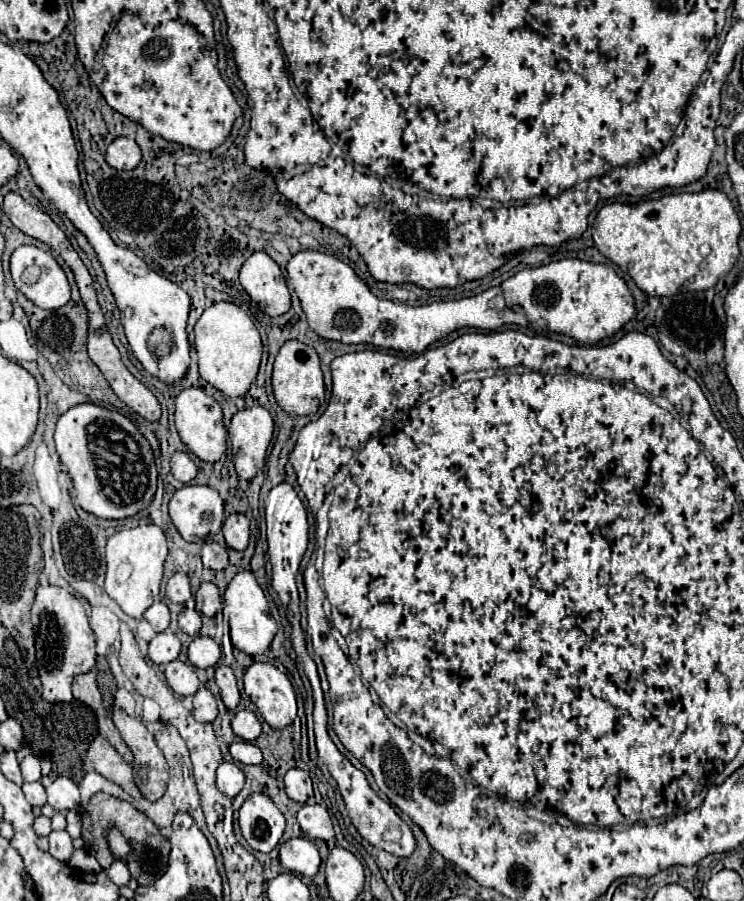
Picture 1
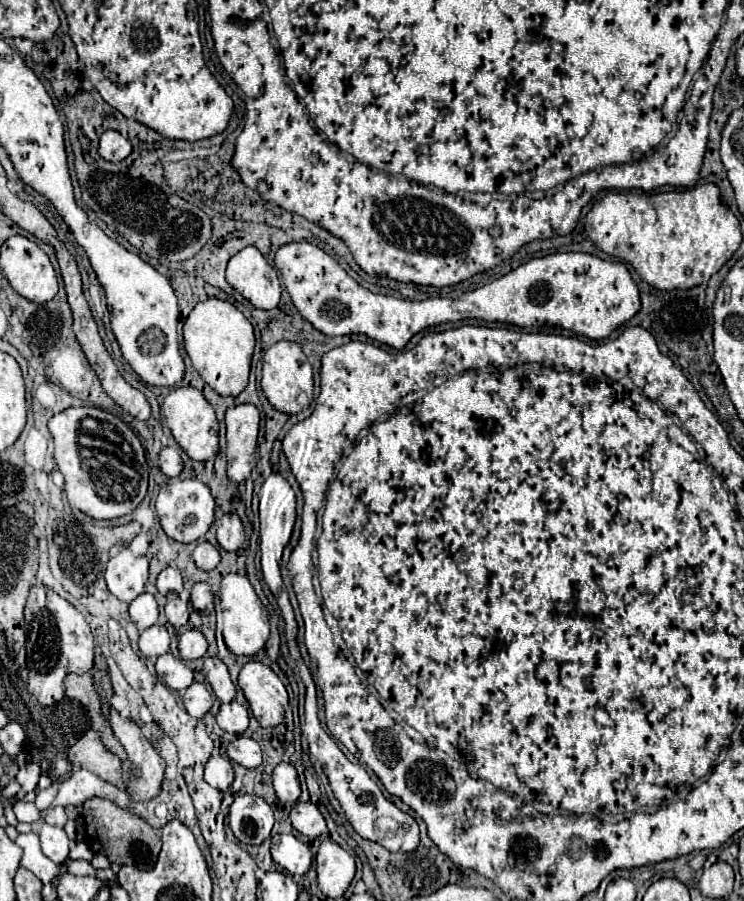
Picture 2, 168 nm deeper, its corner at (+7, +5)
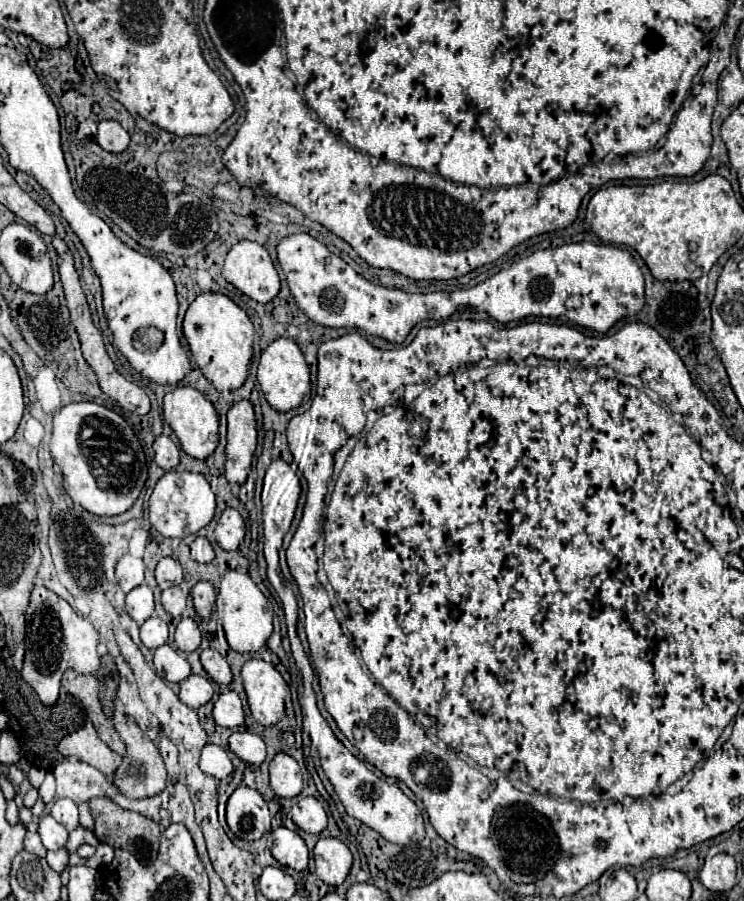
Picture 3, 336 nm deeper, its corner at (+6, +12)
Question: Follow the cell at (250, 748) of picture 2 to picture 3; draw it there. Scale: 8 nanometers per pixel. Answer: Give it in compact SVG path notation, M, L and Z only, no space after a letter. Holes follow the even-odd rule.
M233 732L229 738L229 750L247 764L259 766L265 760L265 742L251 732Z

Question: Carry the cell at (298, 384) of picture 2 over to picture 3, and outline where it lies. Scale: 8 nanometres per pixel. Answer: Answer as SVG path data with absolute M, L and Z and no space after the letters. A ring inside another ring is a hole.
M279 338L263 350L259 368L257 368L257 382L259 382L267 402L271 404L271 408L277 412L289 412L289 410L297 408L303 402L303 398L311 392L309 366L303 358L303 352L291 338Z

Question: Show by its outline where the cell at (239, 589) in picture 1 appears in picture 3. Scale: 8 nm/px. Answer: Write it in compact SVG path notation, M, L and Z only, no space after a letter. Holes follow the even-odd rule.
M229 570L221 580L217 591L216 604L219 620L225 628L225 636L229 646L235 652L259 652L273 632L273 608L271 602L263 596L263 592L255 586L249 574L241 574L237 570Z

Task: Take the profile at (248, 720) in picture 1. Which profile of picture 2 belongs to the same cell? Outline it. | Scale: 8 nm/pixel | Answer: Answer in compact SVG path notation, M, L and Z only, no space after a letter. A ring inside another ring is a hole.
M238 701L224 703L224 705L220 707L218 715L216 715L218 725L220 725L224 731L232 733L232 735L244 733L244 731L248 729L248 719L250 719L248 709L242 707Z

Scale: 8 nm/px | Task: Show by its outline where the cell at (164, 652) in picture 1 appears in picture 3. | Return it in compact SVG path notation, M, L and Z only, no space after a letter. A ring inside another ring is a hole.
M151 616L149 620L145 620L141 626L141 642L149 650L163 646L167 642L167 624L163 620L159 620L157 616Z

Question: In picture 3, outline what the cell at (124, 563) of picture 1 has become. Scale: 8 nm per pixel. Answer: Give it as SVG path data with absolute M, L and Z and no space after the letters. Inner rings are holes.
M125 554L119 558L117 562L117 568L115 568L115 578L121 586L123 592L129 592L133 590L135 586L143 584L143 572L145 572L145 566L143 566L143 560L141 558L135 558L131 554Z

